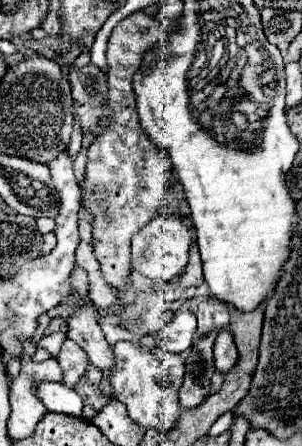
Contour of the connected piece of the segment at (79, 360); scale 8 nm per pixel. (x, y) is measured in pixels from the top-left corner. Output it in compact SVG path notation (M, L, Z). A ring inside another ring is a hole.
M66 339L62 343L60 353L58 353L56 359L58 359L58 363L60 363L62 371L64 371L64 381L62 383L66 387L74 387L78 383L78 379L86 373L88 365L90 365L84 351L78 345L74 345L72 339Z

